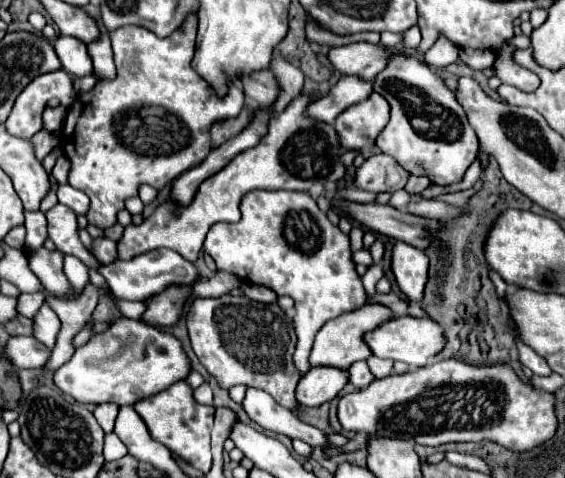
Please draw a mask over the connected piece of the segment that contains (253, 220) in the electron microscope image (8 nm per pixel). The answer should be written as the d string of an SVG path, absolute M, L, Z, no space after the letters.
M259 189L251 191L241 201L241 221L237 223L215 223L203 243L203 249L213 257L217 269L237 275L241 281L257 283L269 287L277 295L289 295L295 301L295 333L297 333L297 351L295 365L303 373L309 371L309 349L313 347L313 337L325 321L339 317L341 313L353 311L365 305L365 289L361 285L361 277L355 271L353 251L349 237L333 225L327 215L319 209L317 201L303 191L283 191L283 189Z

